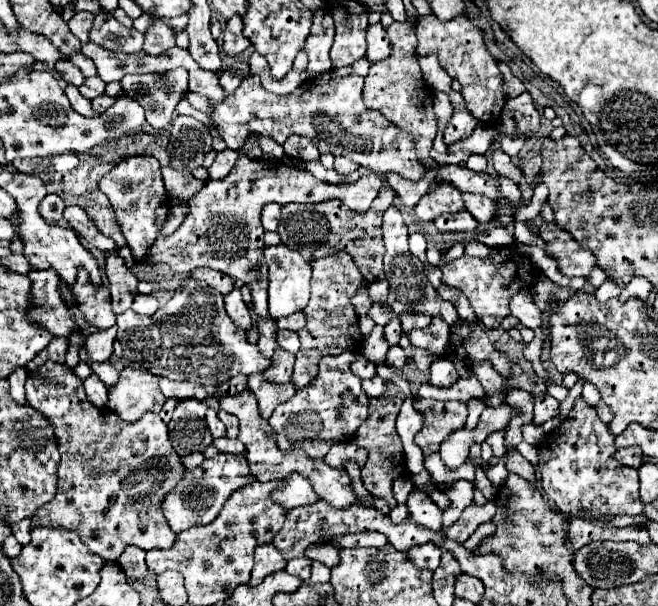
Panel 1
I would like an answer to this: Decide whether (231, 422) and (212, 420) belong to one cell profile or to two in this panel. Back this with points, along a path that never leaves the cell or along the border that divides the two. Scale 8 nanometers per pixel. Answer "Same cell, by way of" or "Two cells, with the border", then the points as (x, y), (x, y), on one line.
Two cells, with the border (217, 408), (218, 418), (220, 418), (222, 424), (224, 424), (224, 426), (226, 427), (227, 437)

